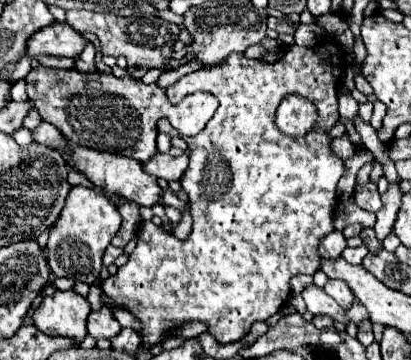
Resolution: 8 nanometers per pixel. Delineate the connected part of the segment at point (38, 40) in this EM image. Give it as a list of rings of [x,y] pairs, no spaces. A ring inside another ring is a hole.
[[[52,23],[30,37],[30,43],[26,45],[26,55],[30,59],[36,59],[40,55],[74,57],[84,49],[84,43],[86,39],[76,33],[68,23]]]

